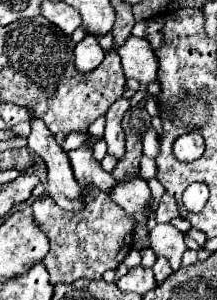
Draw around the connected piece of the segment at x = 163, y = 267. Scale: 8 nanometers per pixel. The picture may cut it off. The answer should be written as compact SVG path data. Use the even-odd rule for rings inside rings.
M159 256L157 262L153 264L153 272L155 272L155 280L157 280L157 282L163 282L173 270L171 270L171 266L169 266L169 260L163 258L163 256Z

